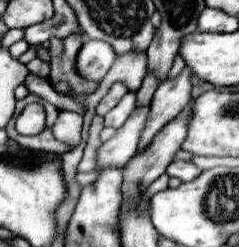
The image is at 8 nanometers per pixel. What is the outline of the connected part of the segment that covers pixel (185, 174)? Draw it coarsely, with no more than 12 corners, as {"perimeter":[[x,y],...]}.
{"perimeter":[[173,160],[167,174],[181,182],[197,178],[201,174],[193,162]]}

